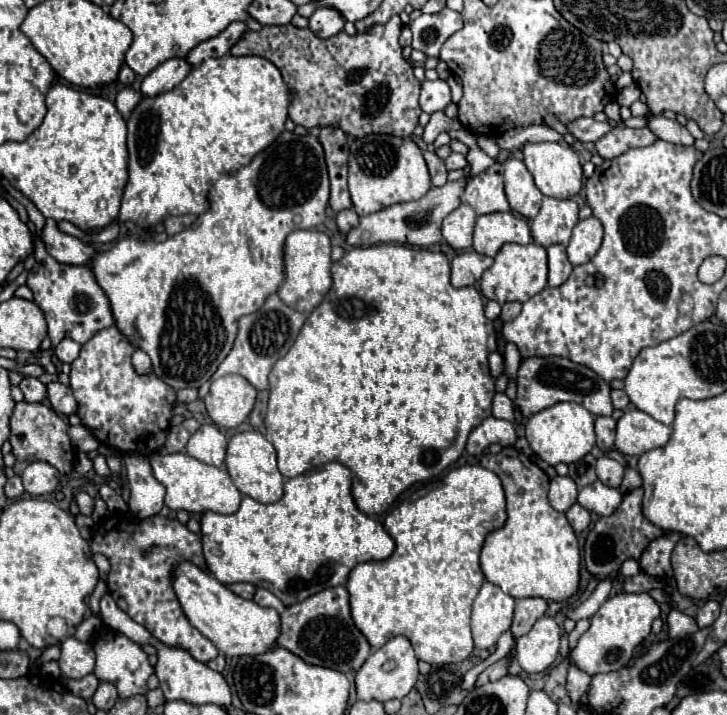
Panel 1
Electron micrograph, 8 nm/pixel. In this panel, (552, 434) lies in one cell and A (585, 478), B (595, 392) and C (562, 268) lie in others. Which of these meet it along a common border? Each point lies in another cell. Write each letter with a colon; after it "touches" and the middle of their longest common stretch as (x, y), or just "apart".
A: touches (579, 459)
B: touches (564, 401)
C: apart

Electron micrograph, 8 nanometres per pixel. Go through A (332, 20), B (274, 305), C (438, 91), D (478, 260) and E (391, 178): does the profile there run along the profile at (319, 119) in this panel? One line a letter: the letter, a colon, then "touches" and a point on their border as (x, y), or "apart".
A: touches (323, 37)
B: apart
C: touches (419, 97)
D: apart
E: touches (384, 133)

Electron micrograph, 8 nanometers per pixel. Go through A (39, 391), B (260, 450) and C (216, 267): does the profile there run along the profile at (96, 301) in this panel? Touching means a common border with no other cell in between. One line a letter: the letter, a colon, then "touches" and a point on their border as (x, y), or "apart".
A: apart
B: apart
C: touches (77, 265)

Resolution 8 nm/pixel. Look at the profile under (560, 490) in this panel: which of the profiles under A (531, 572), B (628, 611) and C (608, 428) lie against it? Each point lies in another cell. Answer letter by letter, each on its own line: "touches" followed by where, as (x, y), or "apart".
A: touches (550, 503)
B: apart
C: apart

